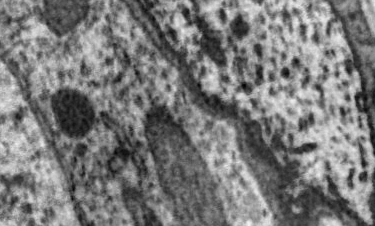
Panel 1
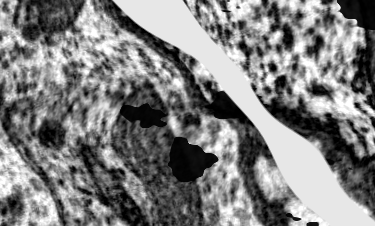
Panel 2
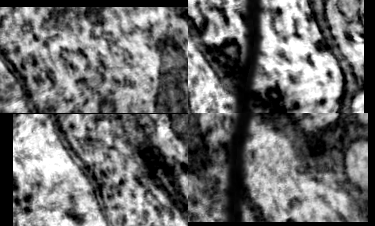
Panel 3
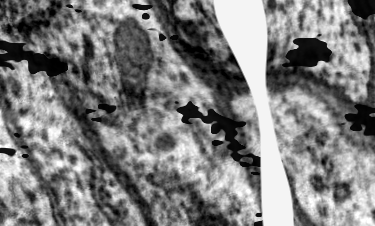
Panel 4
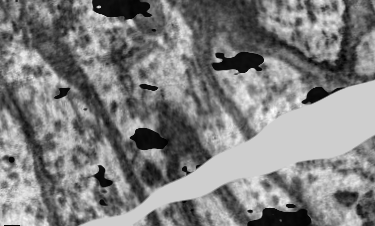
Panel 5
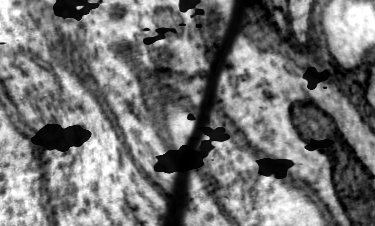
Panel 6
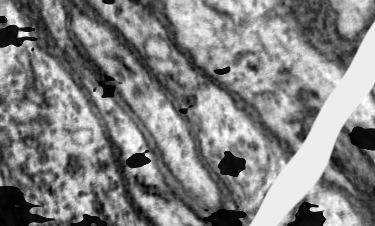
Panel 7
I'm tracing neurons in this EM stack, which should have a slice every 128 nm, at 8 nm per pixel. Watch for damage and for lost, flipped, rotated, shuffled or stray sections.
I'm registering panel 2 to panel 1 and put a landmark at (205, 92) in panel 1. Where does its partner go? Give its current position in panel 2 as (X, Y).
(198, 98)

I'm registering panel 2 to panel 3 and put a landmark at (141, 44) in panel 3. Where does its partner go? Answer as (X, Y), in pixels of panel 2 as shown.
(109, 51)

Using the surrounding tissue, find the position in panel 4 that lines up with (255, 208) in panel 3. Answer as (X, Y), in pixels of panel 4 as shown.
(299, 210)

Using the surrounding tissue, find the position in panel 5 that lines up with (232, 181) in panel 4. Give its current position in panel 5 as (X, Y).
(252, 195)

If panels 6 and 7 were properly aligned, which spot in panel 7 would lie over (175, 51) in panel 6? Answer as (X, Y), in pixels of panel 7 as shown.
(142, 38)

